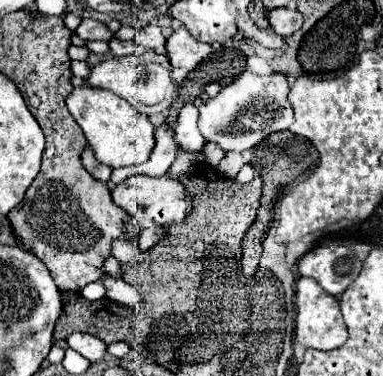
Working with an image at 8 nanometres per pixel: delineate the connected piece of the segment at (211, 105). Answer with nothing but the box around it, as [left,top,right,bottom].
[199,71,293,153]

